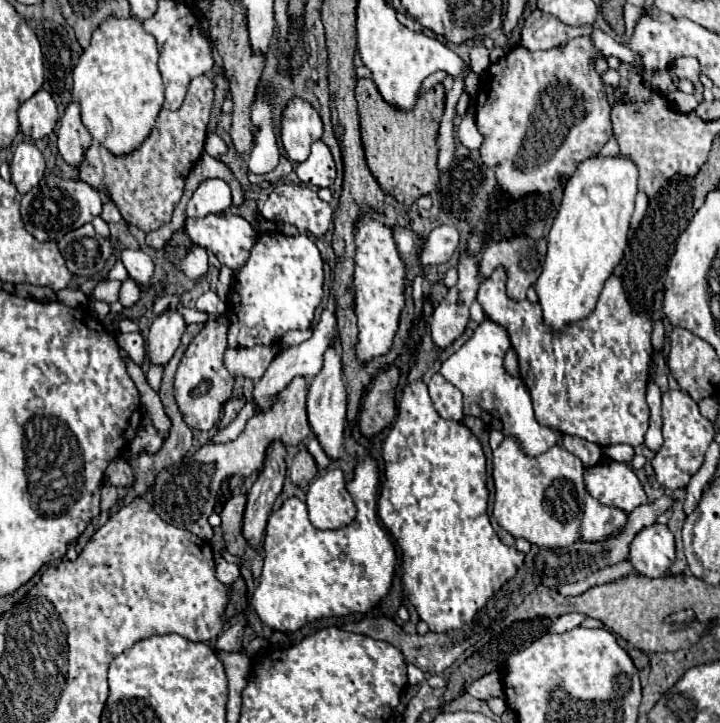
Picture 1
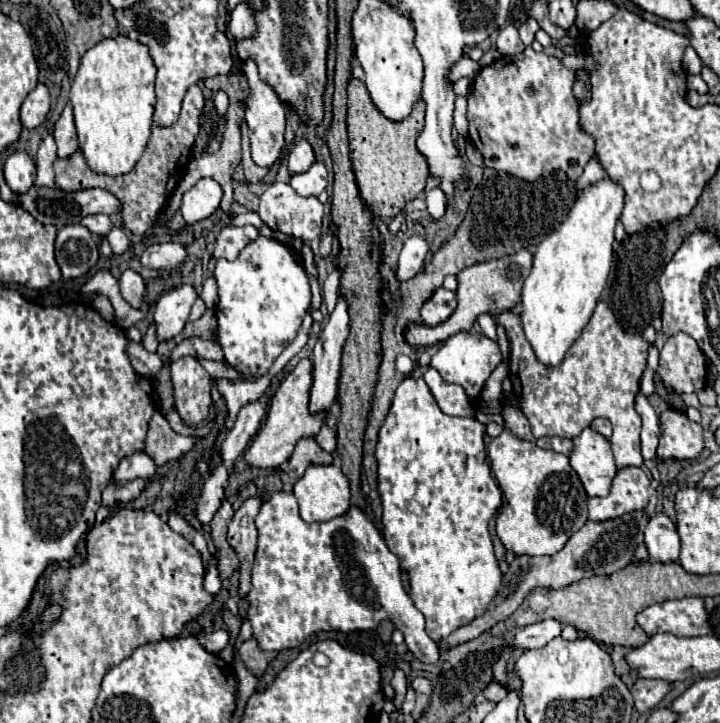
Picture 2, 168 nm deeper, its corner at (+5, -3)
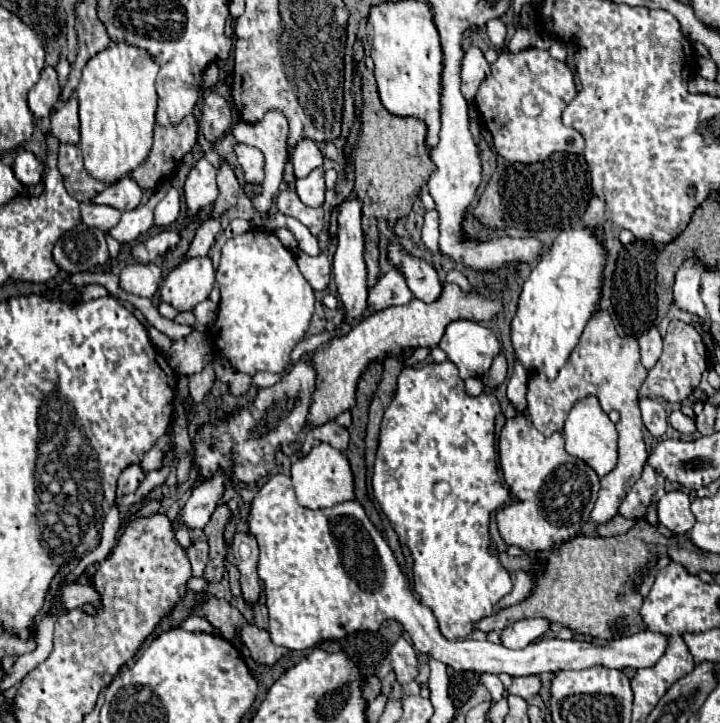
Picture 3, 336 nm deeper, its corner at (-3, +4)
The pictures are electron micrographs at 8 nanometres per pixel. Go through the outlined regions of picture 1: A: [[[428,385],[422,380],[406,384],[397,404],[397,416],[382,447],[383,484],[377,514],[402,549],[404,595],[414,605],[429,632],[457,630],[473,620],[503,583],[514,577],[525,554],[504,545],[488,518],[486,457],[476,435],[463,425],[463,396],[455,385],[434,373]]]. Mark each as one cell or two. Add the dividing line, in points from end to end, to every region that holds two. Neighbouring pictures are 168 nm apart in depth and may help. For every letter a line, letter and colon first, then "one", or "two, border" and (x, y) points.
A: two, border (427, 385), (429, 398), (435, 410), (444, 418), (459, 421)

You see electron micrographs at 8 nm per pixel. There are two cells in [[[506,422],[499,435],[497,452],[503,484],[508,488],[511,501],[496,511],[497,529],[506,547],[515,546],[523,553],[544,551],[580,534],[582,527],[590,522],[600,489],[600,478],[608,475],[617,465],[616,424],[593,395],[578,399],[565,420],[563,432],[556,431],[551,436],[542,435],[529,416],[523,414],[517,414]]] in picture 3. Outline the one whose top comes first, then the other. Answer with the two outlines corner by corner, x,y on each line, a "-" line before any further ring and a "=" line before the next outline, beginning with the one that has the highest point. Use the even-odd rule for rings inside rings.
590,395
576,401
565,420
563,436
567,452
576,459
582,459
587,463
599,475
599,478
608,475
617,465
618,434
616,424
603,411
597,397
=
517,414
506,422
499,435
497,452
503,484
508,488
511,501
496,511
497,529
506,547
515,546
523,553
544,551
580,534
582,527
590,522
600,489
600,478
582,459
576,459
567,452
563,432
542,435
529,416
523,414

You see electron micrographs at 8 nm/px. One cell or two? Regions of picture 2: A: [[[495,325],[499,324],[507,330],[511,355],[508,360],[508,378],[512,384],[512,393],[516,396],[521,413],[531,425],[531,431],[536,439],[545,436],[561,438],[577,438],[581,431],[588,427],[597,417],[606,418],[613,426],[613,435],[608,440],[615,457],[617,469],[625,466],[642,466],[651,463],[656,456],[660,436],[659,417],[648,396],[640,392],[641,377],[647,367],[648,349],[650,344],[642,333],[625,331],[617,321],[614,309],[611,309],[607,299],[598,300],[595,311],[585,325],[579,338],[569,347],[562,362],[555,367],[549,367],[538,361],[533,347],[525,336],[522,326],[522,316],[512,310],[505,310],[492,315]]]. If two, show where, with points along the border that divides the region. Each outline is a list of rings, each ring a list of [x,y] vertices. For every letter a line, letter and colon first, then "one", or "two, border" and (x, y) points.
A: two, border (639, 391), (634, 399), (634, 409), (641, 419), (639, 446), (641, 456), (646, 462)

